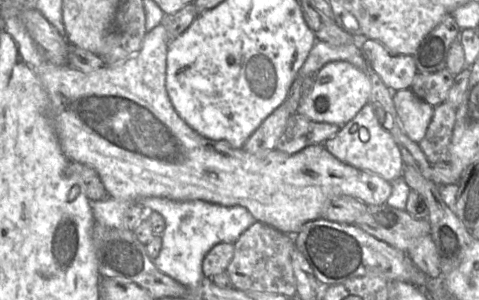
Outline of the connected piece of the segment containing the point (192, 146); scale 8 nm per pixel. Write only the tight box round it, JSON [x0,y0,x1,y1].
[40,24,392,235]

